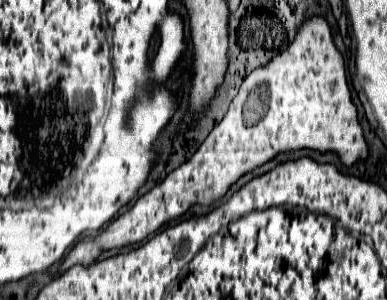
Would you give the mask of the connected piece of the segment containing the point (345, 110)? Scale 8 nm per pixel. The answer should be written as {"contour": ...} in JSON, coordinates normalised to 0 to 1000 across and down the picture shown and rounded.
{"contour":[[[824,53],[793,67],[773,93],[742,167],[633,260],[581,393],[540,440],[483,540],[364,653],[339,700],[292,733],[251,793],[204,807],[163,867],[158,907],[194,880],[240,880],[261,833],[313,827],[370,800],[426,740],[478,713],[488,687],[509,673],[540,687],[633,573],[700,533],[716,507],[773,493],[809,493],[824,507],[860,500],[897,553],[948,520],[938,433],[922,407],[922,360],[891,260],[886,187],[860,147],[845,67]]]}

